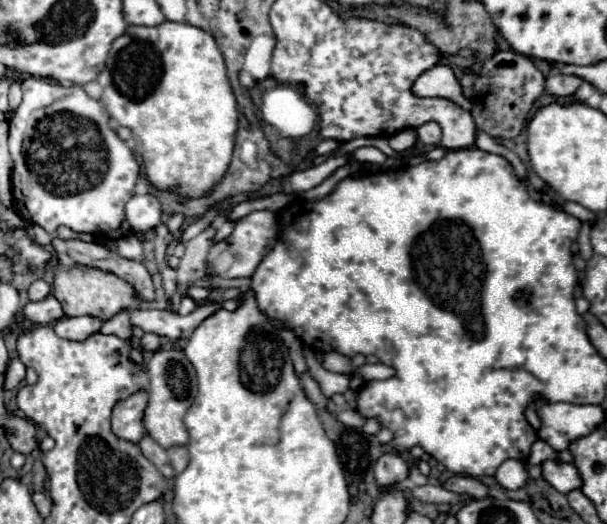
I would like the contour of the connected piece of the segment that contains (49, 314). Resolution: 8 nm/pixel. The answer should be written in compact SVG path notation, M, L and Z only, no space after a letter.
M53 295L37 303L27 303L23 313L31 323L37 323L37 325L49 325L53 321L59 321L65 315L61 309L61 303Z

